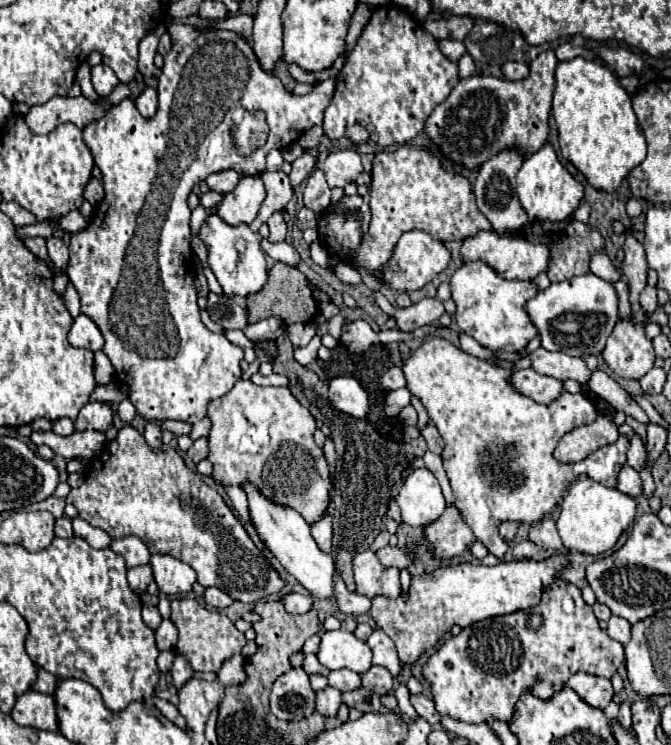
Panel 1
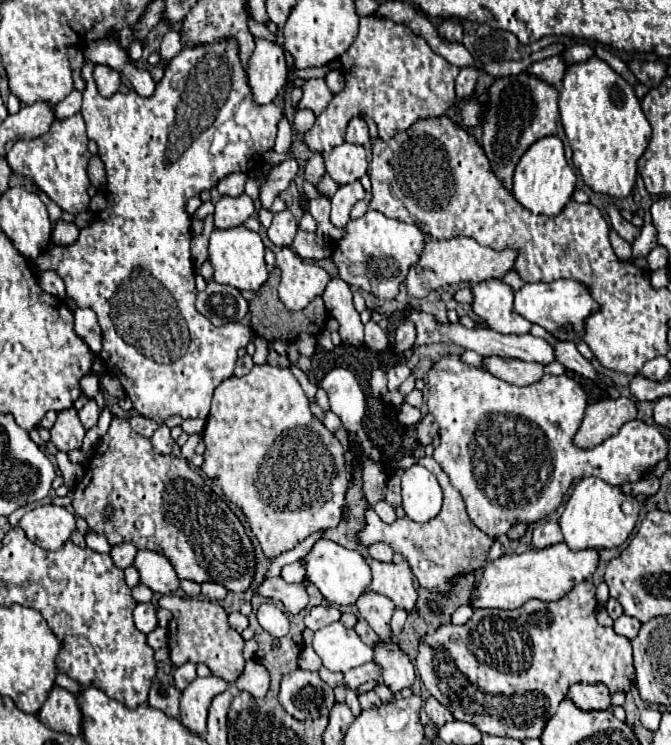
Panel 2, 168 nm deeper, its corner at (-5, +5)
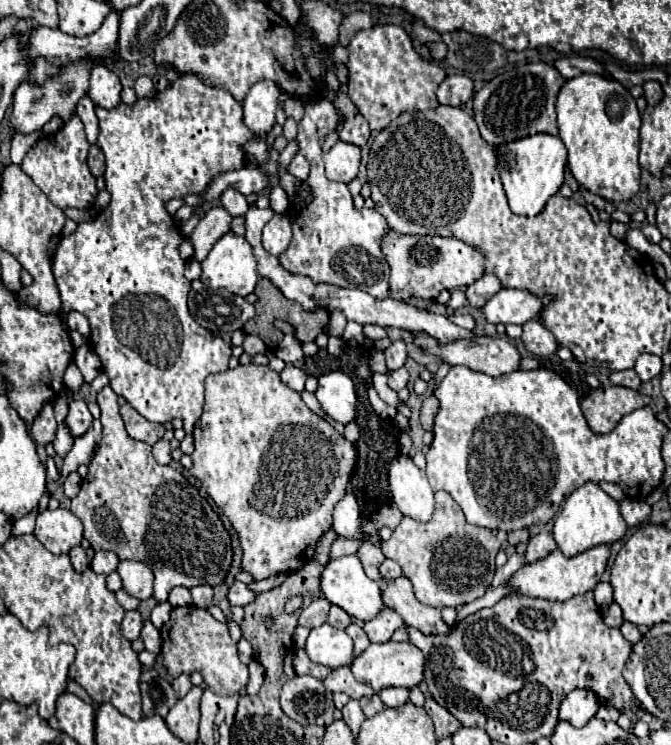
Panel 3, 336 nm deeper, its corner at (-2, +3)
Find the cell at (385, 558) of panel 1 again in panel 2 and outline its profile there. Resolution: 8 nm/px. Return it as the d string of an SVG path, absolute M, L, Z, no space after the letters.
M375 543L367 549L367 553L377 561L387 561L389 563L393 559L393 551L391 551L391 547L387 547L387 543Z

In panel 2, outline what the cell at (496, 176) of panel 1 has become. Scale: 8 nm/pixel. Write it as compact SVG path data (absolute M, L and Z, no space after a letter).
M525 71L513 77L495 79L495 83L489 87L489 109L483 121L483 149L491 163L491 171L507 191L511 191L511 179L523 153L535 141L555 133L559 119L557 97L559 93L551 85L531 77Z

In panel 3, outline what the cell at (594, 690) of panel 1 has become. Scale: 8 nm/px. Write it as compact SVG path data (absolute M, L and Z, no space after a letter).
M574 689L560 705L560 719L572 723L574 727L584 727L596 715L598 707L600 703L592 691Z

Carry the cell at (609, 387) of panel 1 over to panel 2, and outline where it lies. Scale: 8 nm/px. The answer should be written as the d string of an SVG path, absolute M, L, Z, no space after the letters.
M533 325L531 327L531 335L535 337L545 337L553 347L555 347L555 355L557 355L557 361L565 365L565 369L569 371L575 371L579 375L583 375L585 379L591 379L591 381L597 381L597 383L603 383L603 379L599 377L597 369L591 365L591 361L587 361L575 347L575 343L571 341L557 341L553 339L543 327L539 325Z

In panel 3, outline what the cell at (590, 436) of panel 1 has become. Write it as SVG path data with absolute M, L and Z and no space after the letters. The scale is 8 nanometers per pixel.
M610 385L590 391L590 395L586 395L580 405L590 429L604 435L610 433L626 413L646 407L648 403L648 395L642 395L628 387Z

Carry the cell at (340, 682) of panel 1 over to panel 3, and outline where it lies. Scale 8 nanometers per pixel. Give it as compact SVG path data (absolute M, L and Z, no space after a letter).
M386 641L384 645L372 643L360 657L352 661L352 673L360 683L368 683L374 691L386 689L386 687L418 687L424 681L424 653L412 645L412 643L396 643Z

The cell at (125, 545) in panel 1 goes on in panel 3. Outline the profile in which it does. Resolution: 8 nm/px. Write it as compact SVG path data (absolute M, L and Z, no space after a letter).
M96 551L94 559L90 561L90 569L102 575L112 573L118 567L118 557L112 551Z

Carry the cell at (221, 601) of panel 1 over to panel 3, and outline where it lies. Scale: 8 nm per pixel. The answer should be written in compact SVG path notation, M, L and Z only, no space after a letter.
M198 585L198 587L192 587L190 593L192 593L192 603L194 603L196 607L208 609L208 607L212 605L212 595L214 595L214 591L212 591L210 585Z

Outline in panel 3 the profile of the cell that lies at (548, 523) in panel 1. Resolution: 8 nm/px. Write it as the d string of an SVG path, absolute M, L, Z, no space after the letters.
M550 533L532 535L528 541L526 555L524 555L524 563L536 563L536 561L544 559L548 553L552 553L554 549L556 549L556 541Z

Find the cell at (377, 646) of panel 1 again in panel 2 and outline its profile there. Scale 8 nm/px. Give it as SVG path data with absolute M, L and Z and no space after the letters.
M377 641L373 645L375 661L381 667L383 683L393 691L399 693L403 687L411 687L415 679L415 667L409 655L395 645L393 641Z

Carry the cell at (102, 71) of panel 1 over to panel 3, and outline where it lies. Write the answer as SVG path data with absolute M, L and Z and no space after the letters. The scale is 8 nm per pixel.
M94 67L90 73L90 91L88 97L96 107L114 109L120 105L120 79L108 67Z

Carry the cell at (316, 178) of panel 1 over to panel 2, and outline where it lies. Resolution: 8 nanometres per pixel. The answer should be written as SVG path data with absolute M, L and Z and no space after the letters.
M313 155L307 165L305 165L305 179L313 185L317 185L325 175L325 165L323 165L323 155Z

